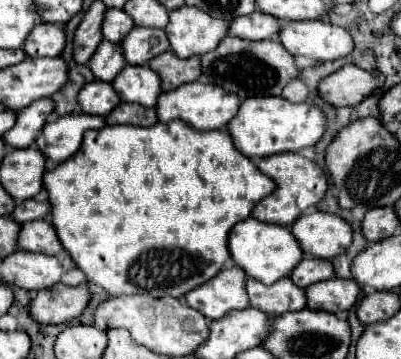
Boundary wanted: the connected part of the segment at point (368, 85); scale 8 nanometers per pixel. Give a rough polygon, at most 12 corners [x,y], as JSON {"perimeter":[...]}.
{"perimeter":[[346,64],[320,82],[328,104],[356,106],[384,84],[380,72]]}

